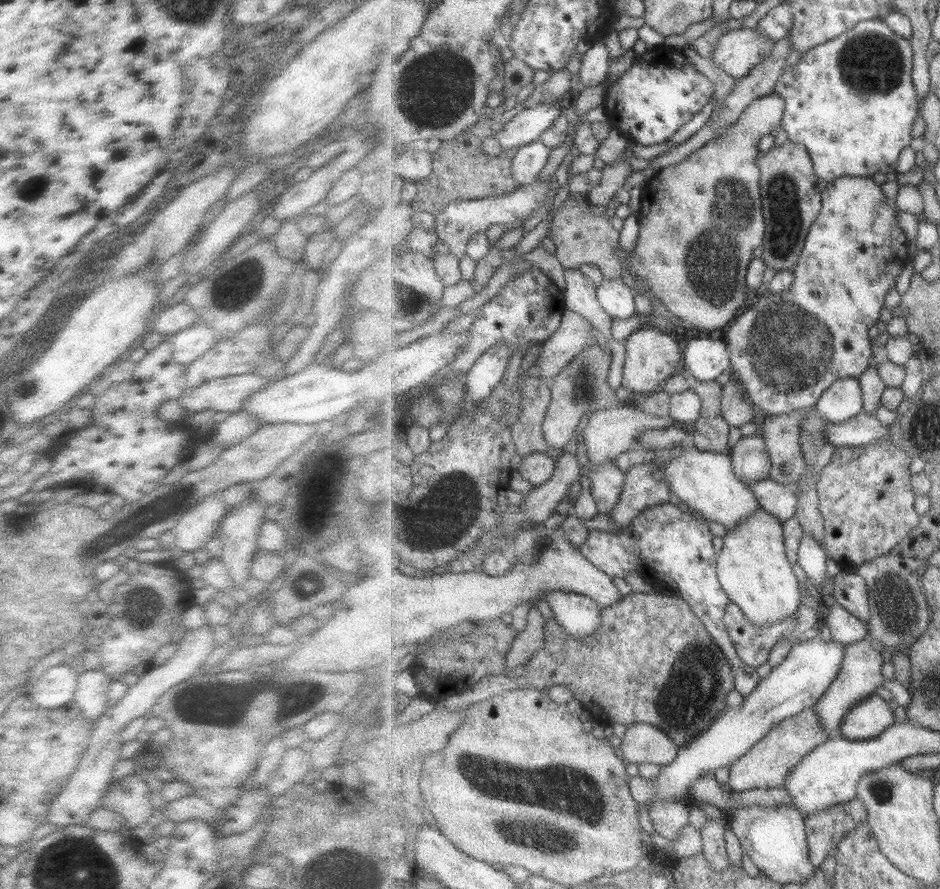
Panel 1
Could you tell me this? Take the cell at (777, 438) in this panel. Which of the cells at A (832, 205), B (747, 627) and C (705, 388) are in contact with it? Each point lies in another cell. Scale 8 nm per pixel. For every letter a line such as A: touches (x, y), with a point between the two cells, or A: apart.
A: touches (789, 412)
B: apart
C: apart

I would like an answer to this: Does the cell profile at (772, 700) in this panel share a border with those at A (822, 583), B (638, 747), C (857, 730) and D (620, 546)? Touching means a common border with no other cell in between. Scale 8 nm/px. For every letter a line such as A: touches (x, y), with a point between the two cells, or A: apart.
A: apart
B: touches (673, 760)
C: apart
D: touches (754, 689)

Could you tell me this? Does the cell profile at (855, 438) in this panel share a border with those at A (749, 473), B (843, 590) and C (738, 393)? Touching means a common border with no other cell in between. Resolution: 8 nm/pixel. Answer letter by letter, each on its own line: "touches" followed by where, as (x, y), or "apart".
A: apart
B: apart
C: apart

